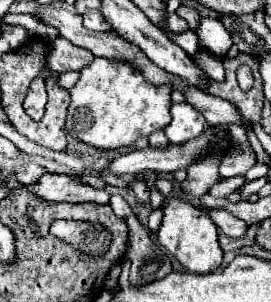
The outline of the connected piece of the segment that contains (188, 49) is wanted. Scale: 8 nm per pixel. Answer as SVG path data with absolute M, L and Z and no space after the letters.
M164 24L162 26L158 26L158 28L162 28L166 35L176 44L178 44L190 57L194 56L194 54L198 50L198 37L197 35L189 30L189 33L175 34L174 32L168 32L168 28L164 28Z

